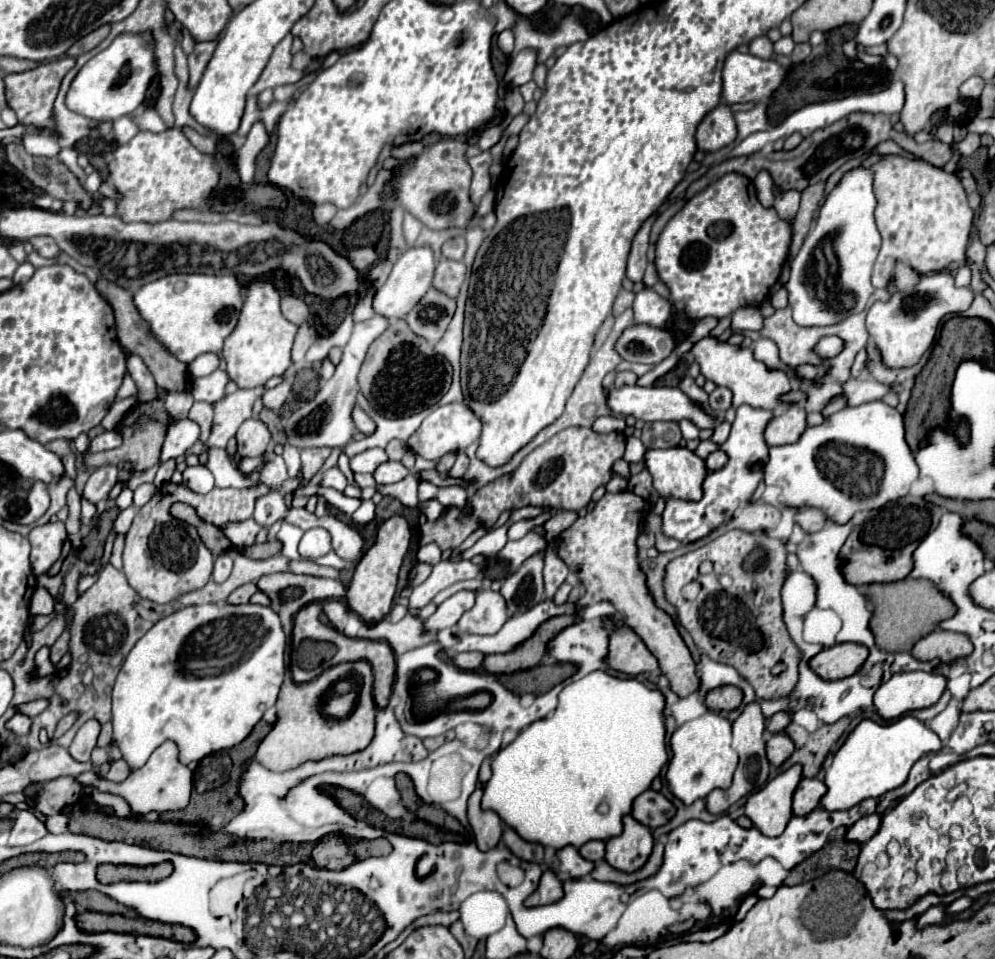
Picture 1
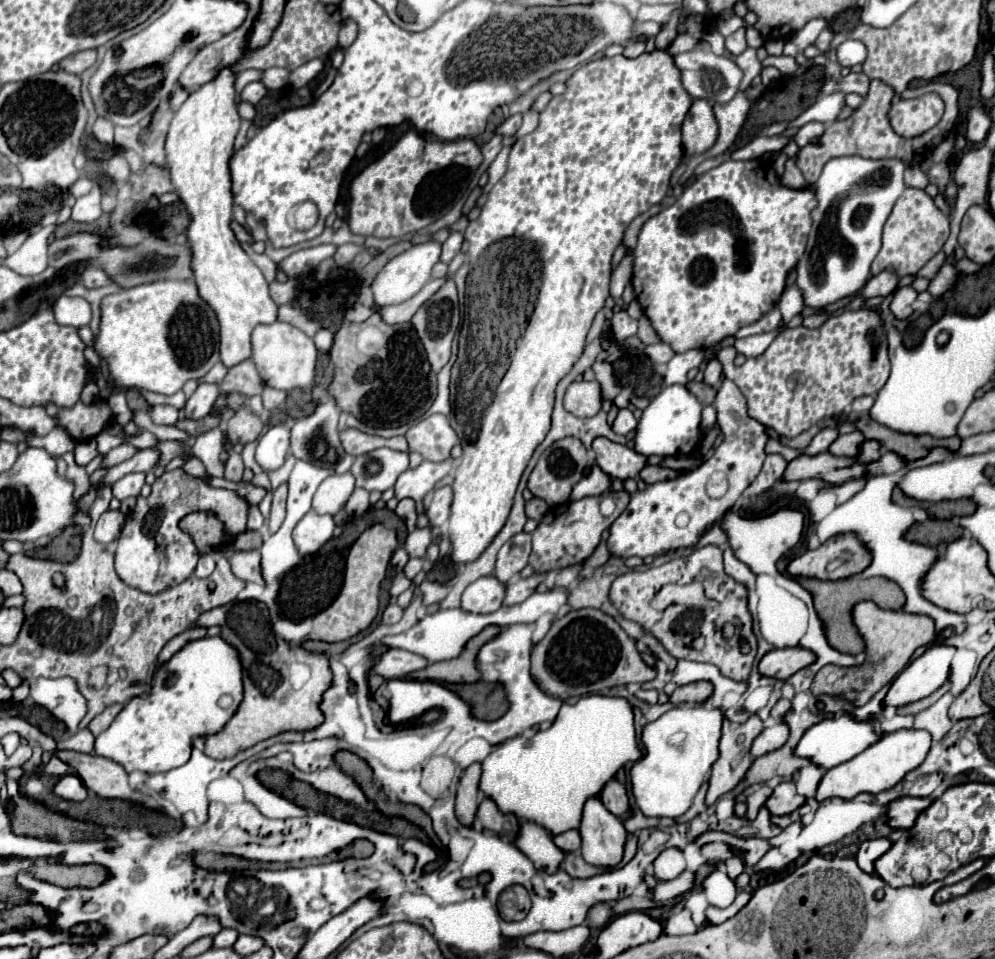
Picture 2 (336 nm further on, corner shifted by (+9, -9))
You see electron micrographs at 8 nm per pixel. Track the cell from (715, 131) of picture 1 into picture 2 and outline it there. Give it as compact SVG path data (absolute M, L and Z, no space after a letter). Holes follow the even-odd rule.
M694 100L682 124L682 144L688 156L702 154L716 142L718 124L712 106L706 100Z

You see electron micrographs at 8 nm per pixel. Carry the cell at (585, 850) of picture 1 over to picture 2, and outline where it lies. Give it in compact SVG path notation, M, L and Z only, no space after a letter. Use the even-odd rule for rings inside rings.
M578 830L562 832L560 836L552 836L552 840L554 840L554 844L556 844L560 850L564 850L564 852L576 852L576 850L580 850L580 844L582 844Z

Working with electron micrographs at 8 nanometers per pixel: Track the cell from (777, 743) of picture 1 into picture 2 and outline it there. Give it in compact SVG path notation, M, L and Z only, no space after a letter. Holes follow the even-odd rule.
M784 720L764 728L760 732L760 736L756 736L756 740L752 742L752 748L750 748L752 758L758 758L762 754L768 754L768 752L784 746L788 740L788 734L790 734L790 728L788 728L788 724L784 724Z

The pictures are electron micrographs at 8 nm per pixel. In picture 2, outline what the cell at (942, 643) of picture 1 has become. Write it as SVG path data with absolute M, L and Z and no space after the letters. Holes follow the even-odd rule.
M870 600L858 602L852 608L852 622L858 628L860 636L866 644L866 662L856 668L840 668L834 664L826 664L814 676L812 694L830 694L830 696L844 696L852 700L856 706L866 704L884 684L888 684L910 660L916 646L926 646L934 642L934 620L930 616L908 614L902 610L884 610Z

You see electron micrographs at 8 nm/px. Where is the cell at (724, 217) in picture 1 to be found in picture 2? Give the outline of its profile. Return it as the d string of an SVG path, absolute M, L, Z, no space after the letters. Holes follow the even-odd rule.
M758 158L758 160L746 160L746 162L738 162L738 160L726 160L720 166L704 172L702 176L698 176L694 180L694 184L690 184L682 198L678 198L672 206L668 206L666 210L662 210L660 214L652 216L640 230L638 234L638 244L634 248L634 262L632 262L632 288L636 294L636 300L640 302L646 318L650 320L652 328L656 330L656 334L660 336L662 342L666 342L674 352L686 352L686 350L706 350L718 342L722 342L728 336L734 336L738 332L738 328L748 326L752 322L756 322L758 318L762 318L768 310L772 310L778 300L780 294L784 292L786 286L786 278L790 274L790 270L798 264L798 260L802 258L804 250L806 250L806 240L808 240L808 232L812 226L812 210L816 208L816 196L812 188L802 188L802 190L794 190L784 186L774 168L772 162L766 158Z

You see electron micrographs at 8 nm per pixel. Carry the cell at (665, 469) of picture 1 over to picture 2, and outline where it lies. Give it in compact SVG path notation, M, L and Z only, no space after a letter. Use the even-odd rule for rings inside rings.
M598 436L592 442L592 450L596 452L596 464L602 472L606 472L610 478L636 478L638 472L646 466L646 458L638 454L636 450L614 444L608 438Z

